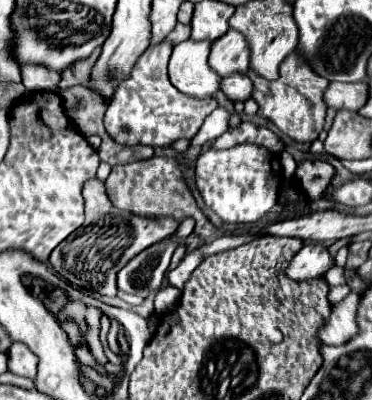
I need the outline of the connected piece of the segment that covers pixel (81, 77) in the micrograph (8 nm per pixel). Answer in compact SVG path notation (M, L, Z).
M94 51L88 59L76 61L70 67L66 67L62 71L62 81L58 83L58 89L66 89L66 87L72 87L72 85L84 85L84 83L88 83L90 71L92 71L98 55L100 55L100 51Z

